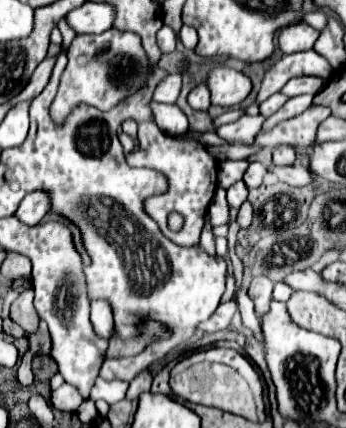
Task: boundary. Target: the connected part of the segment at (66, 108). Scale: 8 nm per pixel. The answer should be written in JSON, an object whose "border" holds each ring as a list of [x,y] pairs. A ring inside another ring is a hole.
{"border":[[[104,31],[100,35],[76,35],[66,51],[68,65],[60,77],[58,93],[50,105],[50,115],[56,125],[62,125],[70,111],[84,103],[108,111],[122,99],[138,91],[148,77],[150,65],[142,49],[140,37],[130,31]]]}

